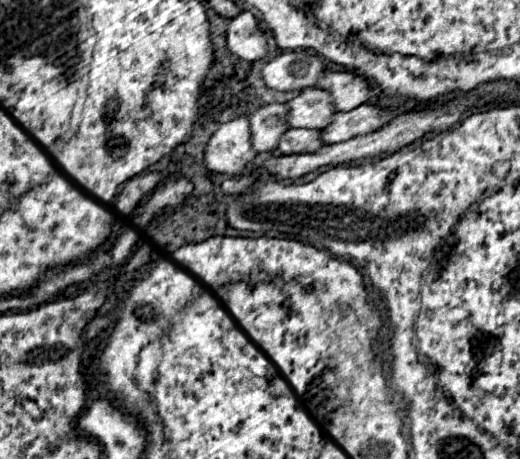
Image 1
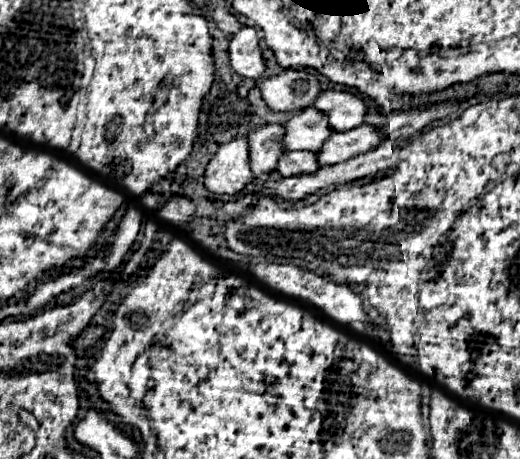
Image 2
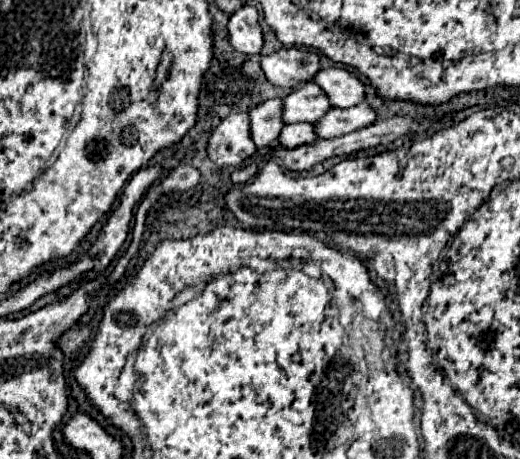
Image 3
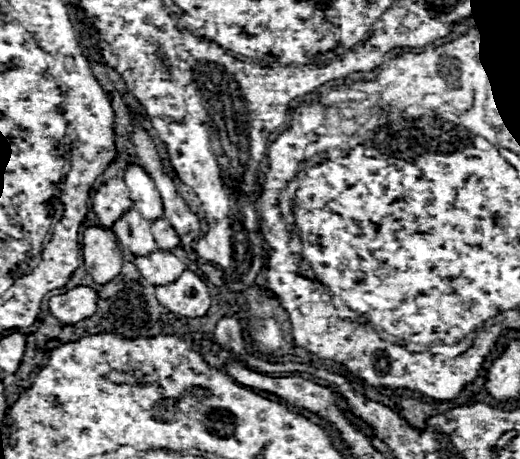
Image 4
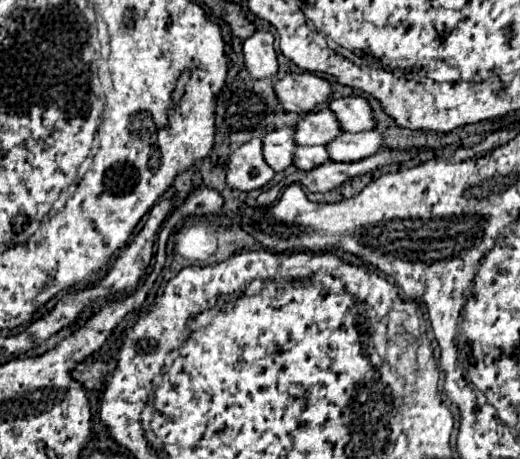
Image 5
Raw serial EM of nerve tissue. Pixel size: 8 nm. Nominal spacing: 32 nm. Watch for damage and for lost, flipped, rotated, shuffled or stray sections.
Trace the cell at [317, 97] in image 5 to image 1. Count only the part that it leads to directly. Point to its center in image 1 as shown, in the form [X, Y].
[291, 71]

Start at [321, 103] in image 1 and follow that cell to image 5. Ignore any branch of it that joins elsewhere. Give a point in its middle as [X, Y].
[318, 128]

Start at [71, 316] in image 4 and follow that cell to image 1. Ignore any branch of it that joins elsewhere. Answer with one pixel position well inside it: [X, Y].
[246, 38]

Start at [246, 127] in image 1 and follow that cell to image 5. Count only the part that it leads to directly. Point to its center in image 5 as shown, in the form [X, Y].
[247, 170]

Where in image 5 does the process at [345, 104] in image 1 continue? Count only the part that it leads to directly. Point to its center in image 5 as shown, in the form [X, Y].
[354, 115]

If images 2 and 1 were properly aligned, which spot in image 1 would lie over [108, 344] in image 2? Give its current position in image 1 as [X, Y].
[111, 336]

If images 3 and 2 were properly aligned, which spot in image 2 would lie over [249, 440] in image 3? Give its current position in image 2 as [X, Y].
[257, 439]

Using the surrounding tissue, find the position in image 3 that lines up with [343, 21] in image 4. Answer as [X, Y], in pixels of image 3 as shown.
[463, 352]

